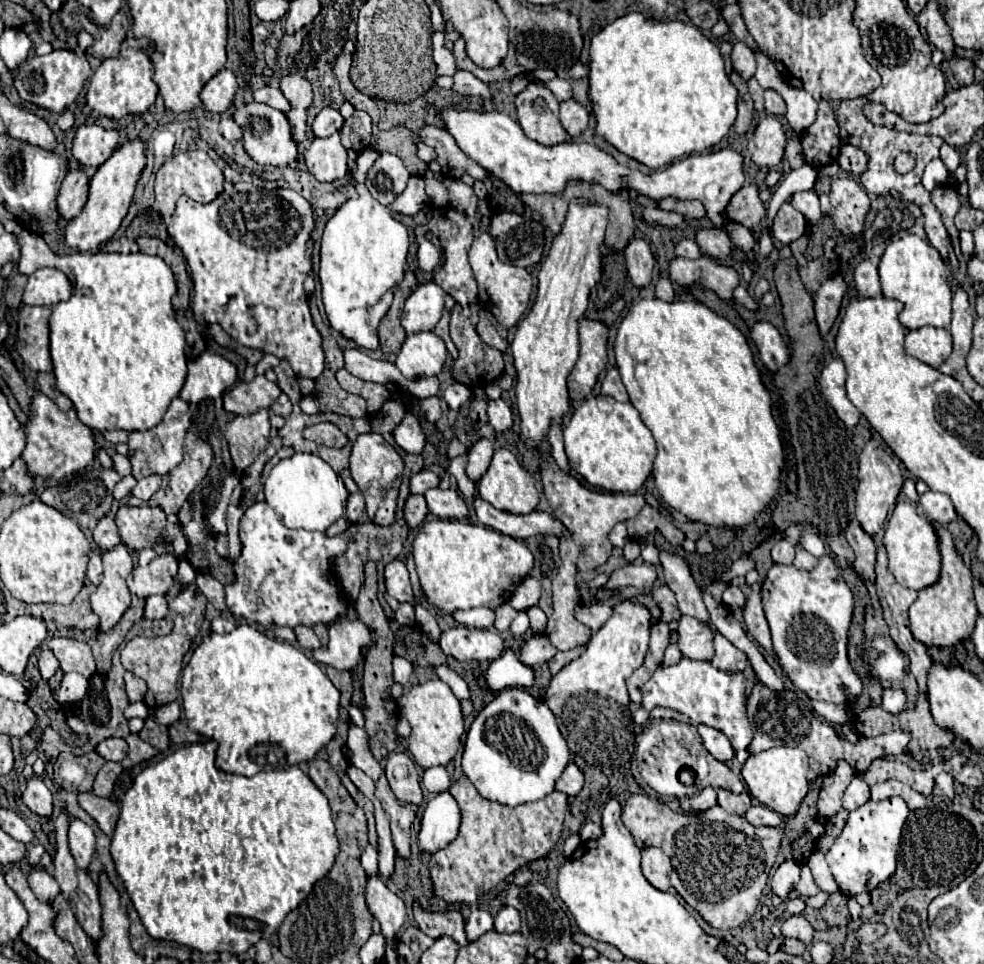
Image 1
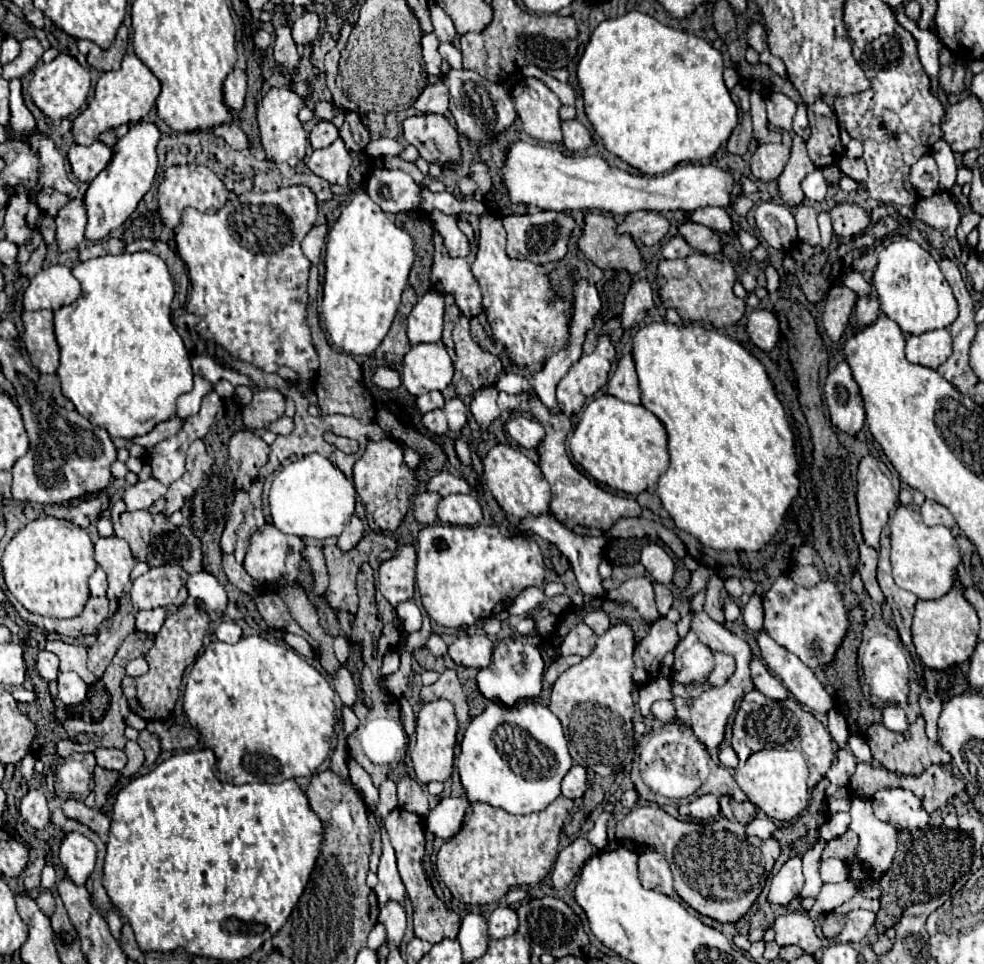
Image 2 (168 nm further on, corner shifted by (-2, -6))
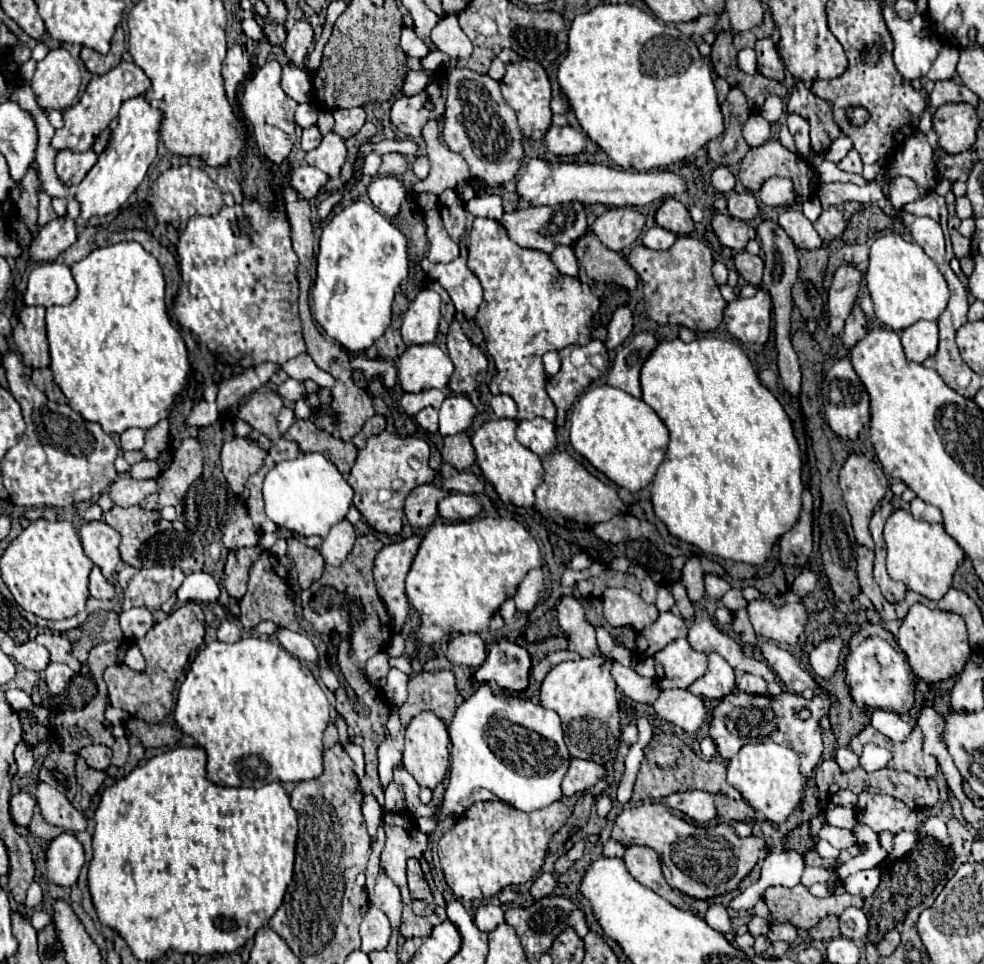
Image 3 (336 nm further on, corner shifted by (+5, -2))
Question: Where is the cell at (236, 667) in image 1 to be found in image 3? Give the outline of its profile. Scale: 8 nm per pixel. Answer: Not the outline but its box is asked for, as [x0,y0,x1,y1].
[174,636,330,788]

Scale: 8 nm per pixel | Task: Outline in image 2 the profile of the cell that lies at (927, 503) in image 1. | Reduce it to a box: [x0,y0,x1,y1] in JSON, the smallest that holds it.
[921,500,955,528]

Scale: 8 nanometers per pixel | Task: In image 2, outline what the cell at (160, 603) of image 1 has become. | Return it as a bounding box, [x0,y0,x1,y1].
[137,608,165,634]

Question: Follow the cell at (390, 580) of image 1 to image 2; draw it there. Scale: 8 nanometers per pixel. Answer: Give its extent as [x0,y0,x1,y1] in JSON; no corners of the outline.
[379,546,415,606]

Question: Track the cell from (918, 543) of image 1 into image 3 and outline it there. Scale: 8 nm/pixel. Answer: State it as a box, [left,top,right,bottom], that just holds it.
[884,508,964,600]

